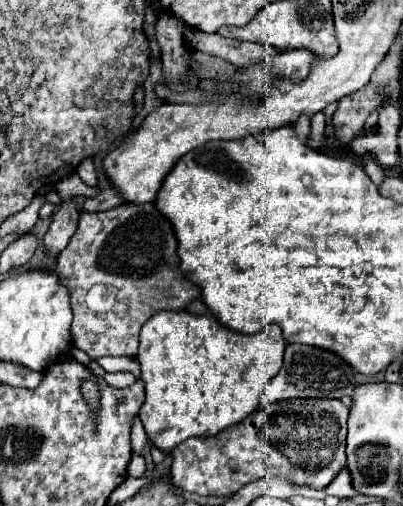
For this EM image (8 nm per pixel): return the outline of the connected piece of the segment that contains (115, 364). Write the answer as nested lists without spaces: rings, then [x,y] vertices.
[[[115,356],[115,358],[99,358],[97,360],[105,372],[131,372],[135,378],[141,376],[139,360],[133,356]]]

